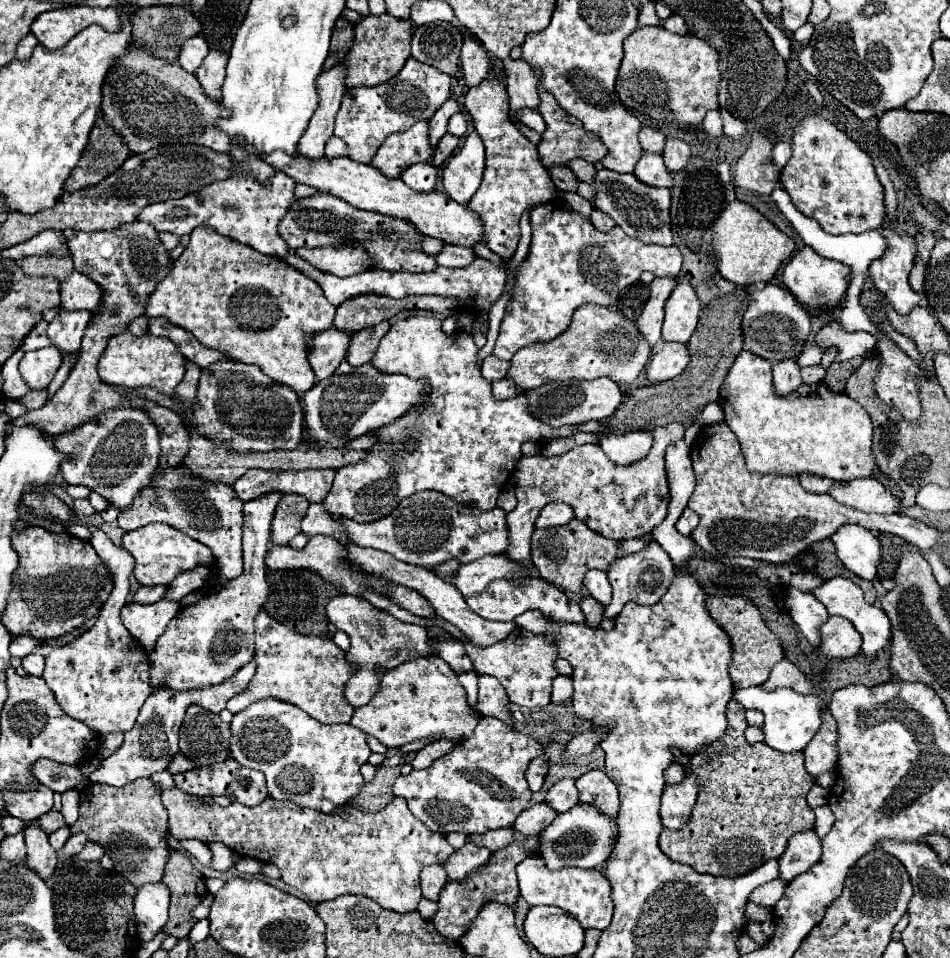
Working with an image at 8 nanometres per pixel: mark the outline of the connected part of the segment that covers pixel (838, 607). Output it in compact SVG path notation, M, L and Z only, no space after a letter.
M828 579L828 581L824 581L822 587L818 587L814 591L814 595L826 605L830 615L840 615L840 617L846 617L854 623L854 627L858 629L858 633L864 639L864 643L862 643L864 655L874 657L876 653L880 653L880 649L884 649L884 645L890 639L890 619L886 617L886 613L882 609L868 605L864 601L864 593L858 585L854 585L850 579Z

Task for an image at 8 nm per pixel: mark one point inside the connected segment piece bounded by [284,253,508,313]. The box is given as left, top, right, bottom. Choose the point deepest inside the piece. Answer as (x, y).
(478, 286)

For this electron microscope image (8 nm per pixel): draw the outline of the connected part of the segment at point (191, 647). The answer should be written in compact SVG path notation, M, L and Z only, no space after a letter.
M272 491L254 501L244 503L244 573L218 591L202 597L196 605L188 609L180 609L180 613L170 621L166 631L156 641L154 651L150 653L150 683L168 685L172 689L200 689L206 685L216 685L226 681L236 669L246 665L254 655L254 619L262 609L268 597L268 583L266 583L266 553L270 549L270 523L274 517L274 509L280 501L280 493Z

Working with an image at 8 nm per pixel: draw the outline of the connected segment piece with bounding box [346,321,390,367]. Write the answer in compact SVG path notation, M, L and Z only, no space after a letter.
M382 321L380 325L374 325L374 327L368 327L368 329L352 333L346 361L350 365L354 365L354 367L368 363L376 353L378 341L388 333L388 329L390 329L390 323Z

